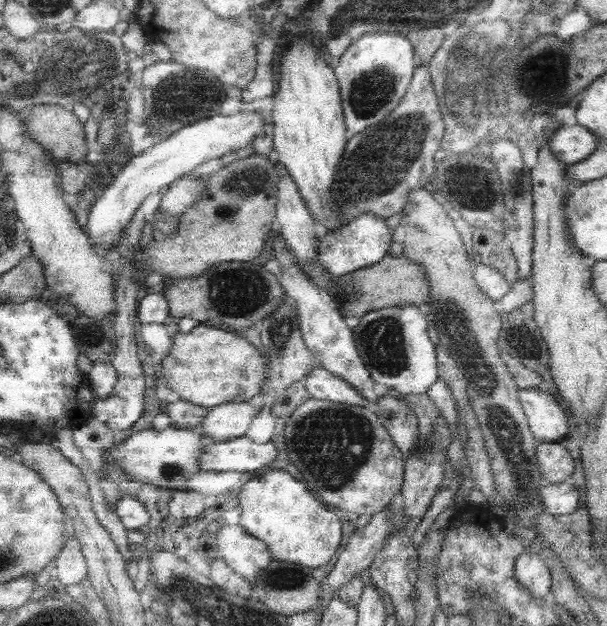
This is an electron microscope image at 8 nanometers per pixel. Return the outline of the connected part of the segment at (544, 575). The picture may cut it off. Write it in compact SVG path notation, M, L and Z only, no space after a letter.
M522 552L516 558L514 575L518 583L538 599L544 600L551 592L551 573L539 554Z

